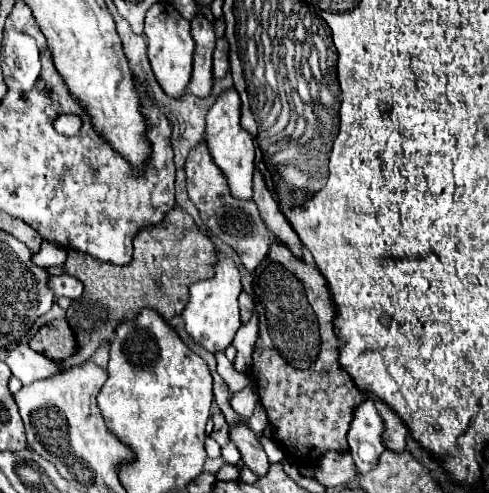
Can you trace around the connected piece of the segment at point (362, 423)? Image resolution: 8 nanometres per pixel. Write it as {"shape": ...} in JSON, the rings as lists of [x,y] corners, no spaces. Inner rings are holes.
{"shape":[[[366,400],[356,408],[348,432],[350,454],[360,474],[370,472],[376,466],[378,456],[384,452],[382,432],[384,432],[384,420],[380,418],[374,402]]]}

